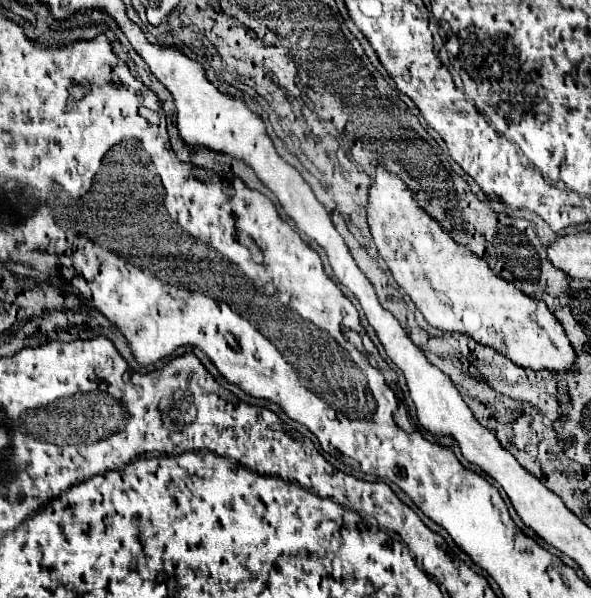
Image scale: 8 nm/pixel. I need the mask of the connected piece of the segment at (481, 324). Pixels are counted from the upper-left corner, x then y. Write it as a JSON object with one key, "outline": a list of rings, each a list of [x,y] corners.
{"outline":[[[381,165],[373,181],[367,207],[373,241],[397,285],[411,297],[429,325],[469,333],[477,343],[501,351],[521,367],[535,371],[573,367],[573,347],[543,301],[527,297],[509,281],[499,281],[485,259],[477,259],[467,247],[457,245],[437,221],[417,207],[405,183]]]}

